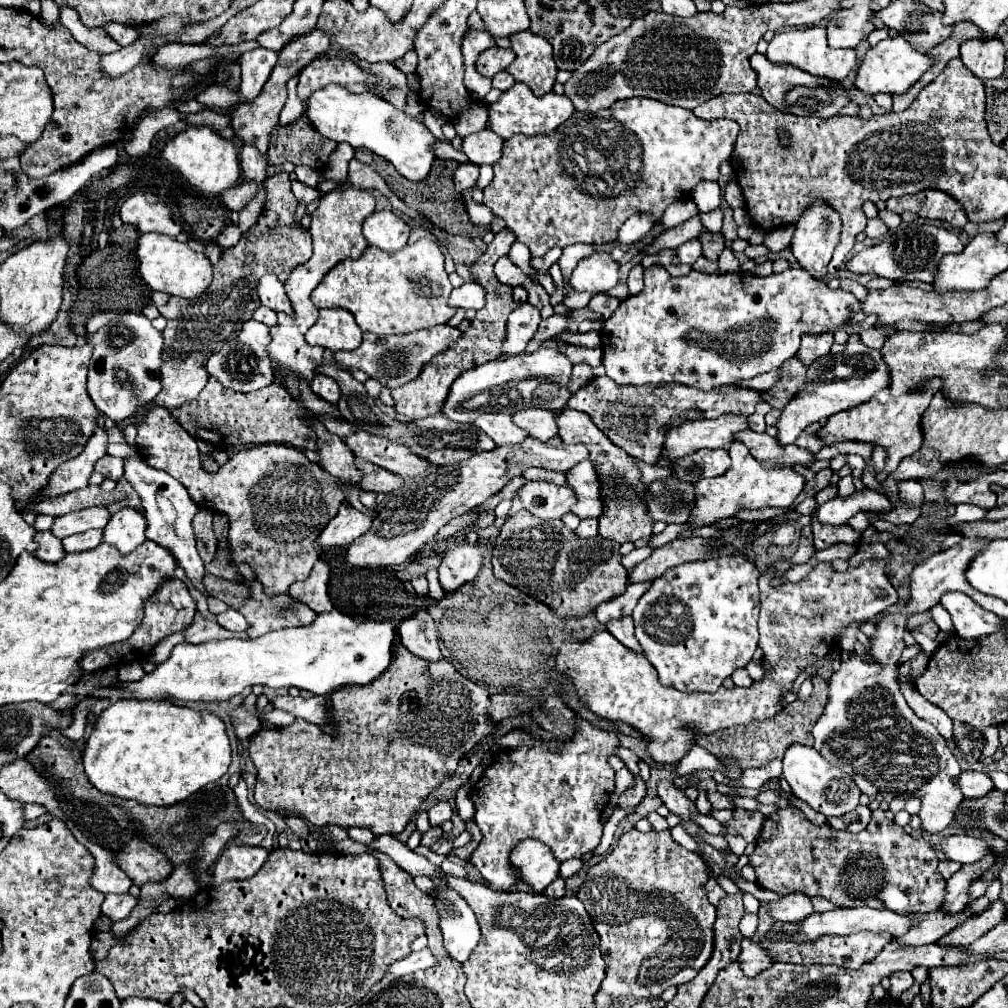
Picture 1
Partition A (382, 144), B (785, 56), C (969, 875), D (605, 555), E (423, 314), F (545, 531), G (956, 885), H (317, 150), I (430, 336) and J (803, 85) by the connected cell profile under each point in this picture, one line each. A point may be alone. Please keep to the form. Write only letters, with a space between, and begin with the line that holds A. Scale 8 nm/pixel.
A
B
C G
D F
E
H
I
J

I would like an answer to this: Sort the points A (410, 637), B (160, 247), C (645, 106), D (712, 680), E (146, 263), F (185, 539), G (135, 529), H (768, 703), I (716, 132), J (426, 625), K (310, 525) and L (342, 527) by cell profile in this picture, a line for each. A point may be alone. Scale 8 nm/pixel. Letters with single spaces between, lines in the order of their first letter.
A J
B E
C I
D
F
G
H
K
L

